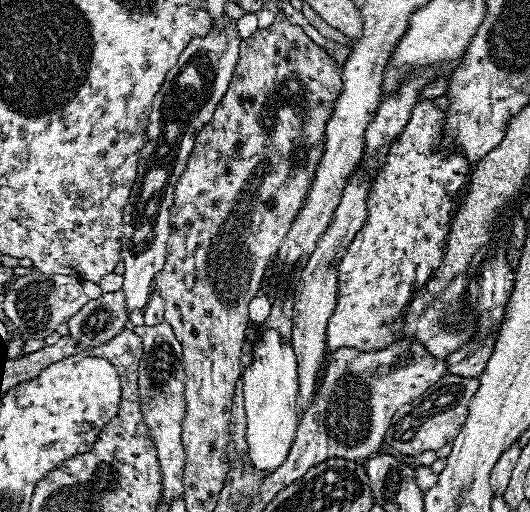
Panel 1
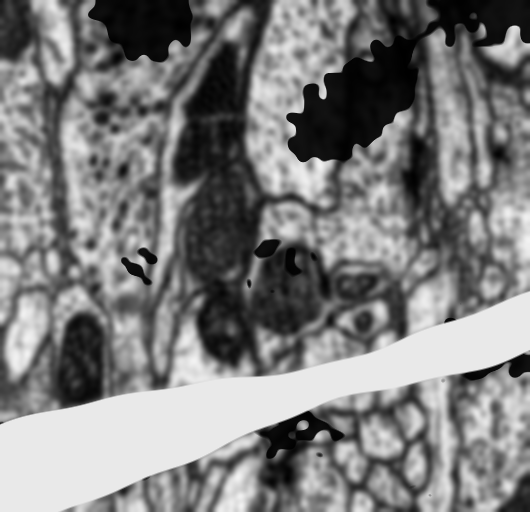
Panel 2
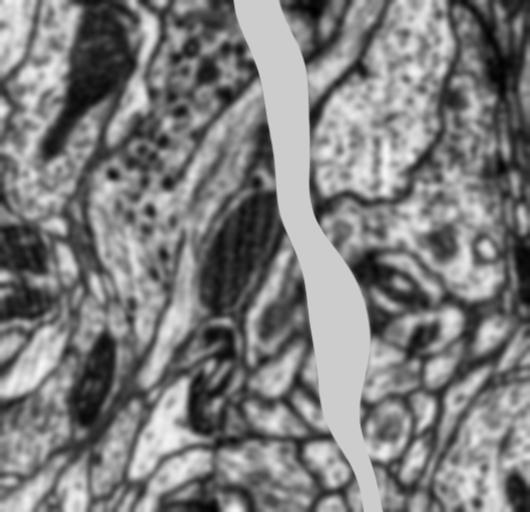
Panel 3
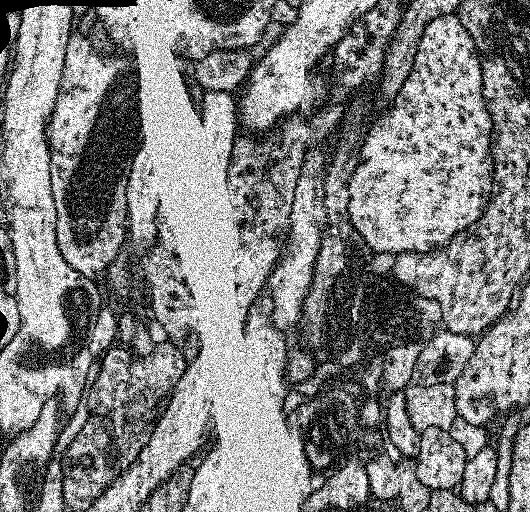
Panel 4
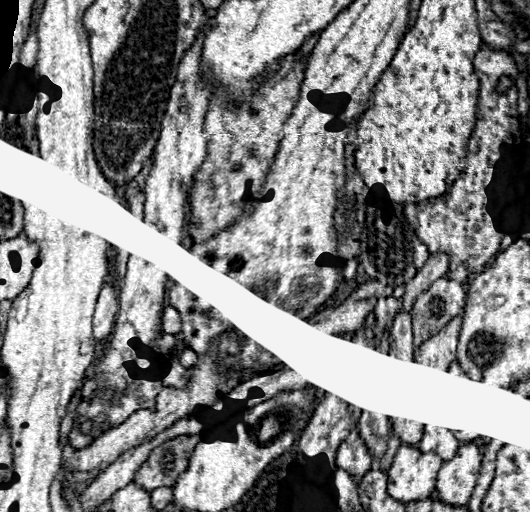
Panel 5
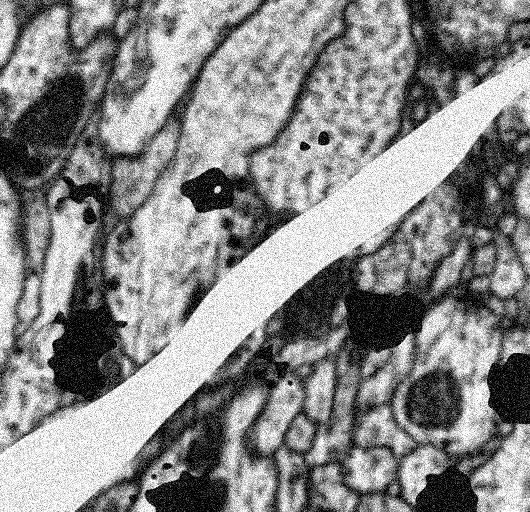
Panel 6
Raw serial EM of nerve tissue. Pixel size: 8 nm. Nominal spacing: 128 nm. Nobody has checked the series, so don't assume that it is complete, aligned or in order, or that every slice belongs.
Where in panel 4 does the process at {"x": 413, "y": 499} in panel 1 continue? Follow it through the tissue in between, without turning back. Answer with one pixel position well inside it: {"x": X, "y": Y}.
{"x": 443, "y": 361}

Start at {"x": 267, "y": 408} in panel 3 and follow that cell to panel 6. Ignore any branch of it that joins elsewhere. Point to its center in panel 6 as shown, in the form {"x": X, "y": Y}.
{"x": 301, "y": 432}

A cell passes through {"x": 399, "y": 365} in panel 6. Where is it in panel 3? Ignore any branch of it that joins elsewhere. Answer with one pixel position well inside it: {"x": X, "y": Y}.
{"x": 381, "y": 373}

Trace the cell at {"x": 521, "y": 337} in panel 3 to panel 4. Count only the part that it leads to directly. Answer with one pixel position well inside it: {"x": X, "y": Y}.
{"x": 499, "y": 494}

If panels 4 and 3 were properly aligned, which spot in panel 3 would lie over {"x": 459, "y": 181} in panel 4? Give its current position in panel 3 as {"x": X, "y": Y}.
{"x": 409, "y": 129}

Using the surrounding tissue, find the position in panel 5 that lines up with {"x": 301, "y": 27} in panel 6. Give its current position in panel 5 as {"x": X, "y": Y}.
{"x": 389, "y": 18}

